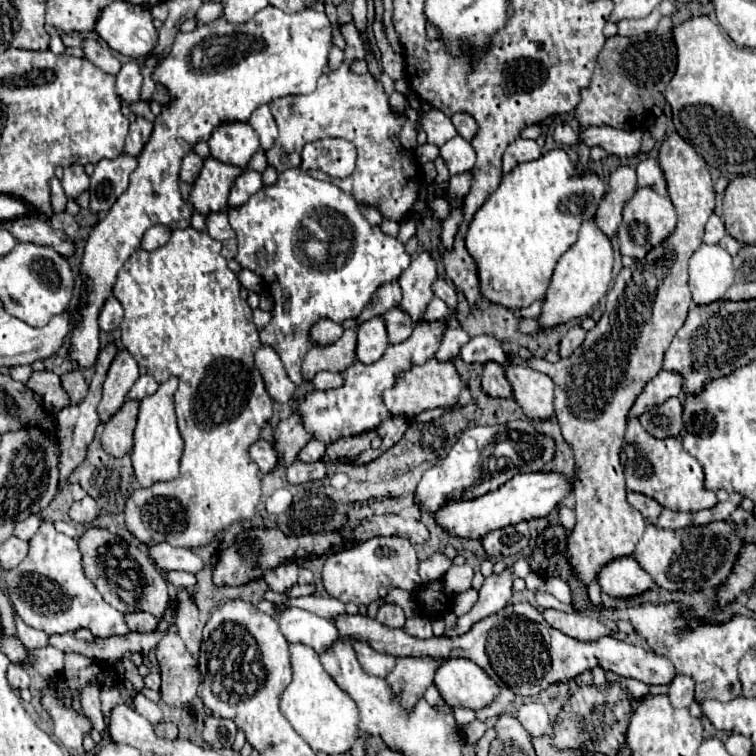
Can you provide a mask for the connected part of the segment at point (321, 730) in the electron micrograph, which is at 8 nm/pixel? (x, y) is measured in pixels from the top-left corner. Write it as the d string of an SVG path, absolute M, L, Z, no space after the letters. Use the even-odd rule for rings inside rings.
M290 643L292 681L280 695L280 711L290 721L294 731L314 749L328 755L348 753L358 739L358 709L356 703L334 683L324 671L316 651L310 645Z

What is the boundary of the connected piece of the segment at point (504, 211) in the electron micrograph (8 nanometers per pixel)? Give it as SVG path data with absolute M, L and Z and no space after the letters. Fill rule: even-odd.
M562 149L520 163L504 175L500 187L476 211L466 233L466 249L476 261L482 297L506 309L522 309L542 299L558 259L576 243L580 223L596 215L606 187L596 173L574 177L574 165Z

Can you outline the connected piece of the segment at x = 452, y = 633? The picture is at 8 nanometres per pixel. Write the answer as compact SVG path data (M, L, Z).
M508 565L508 569L502 575L492 573L484 581L480 597L474 603L474 607L466 615L458 617L456 625L444 631L444 637L460 637L460 633L468 633L468 629L472 629L476 621L504 609L510 597L512 597L512 567Z

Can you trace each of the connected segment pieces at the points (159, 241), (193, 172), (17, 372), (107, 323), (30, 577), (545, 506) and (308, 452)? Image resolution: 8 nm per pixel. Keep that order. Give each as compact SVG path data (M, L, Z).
M154 225L150 227L144 237L142 237L142 249L144 251L156 251L160 245L166 245L168 243L168 237L170 237L172 229L166 227L166 225Z
M192 151L182 159L182 167L180 167L180 179L186 181L188 185L192 185L192 181L198 177L202 169L202 159Z
M22 365L22 367L12 367L12 369L10 369L10 377L16 379L16 381L20 381L20 383L24 383L24 385L26 385L26 381L28 381L28 377L30 377L32 373L34 373L34 371L32 371L30 365Z
M110 295L110 297L106 299L106 303L104 303L102 311L100 311L98 325L100 325L100 329L102 329L102 331L110 333L110 331L114 331L114 329L118 329L118 327L120 327L122 319L124 319L124 309L122 309L120 301L118 301L114 295Z
M42 523L38 533L30 539L28 557L6 573L10 601L22 621L46 635L64 635L78 629L88 629L94 637L126 635L130 629L124 615L112 609L98 593L96 585L86 577L78 541L56 531L52 523Z
M518 473L510 481L506 481L500 489L486 493L484 497L476 497L476 501L448 501L444 509L436 511L436 523L454 537L464 539L482 539L490 531L516 525L520 521L528 521L534 517L546 517L566 495L570 487L564 475L558 473Z
M312 439L302 451L300 451L300 455L298 455L298 459L300 461L318 461L318 459L322 459L324 457L324 453L326 453L326 445L322 443L322 441L316 441L316 439Z

